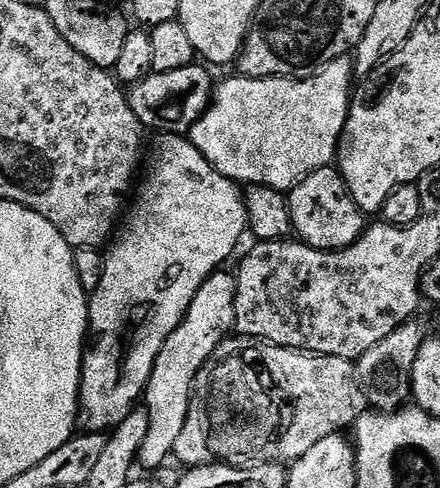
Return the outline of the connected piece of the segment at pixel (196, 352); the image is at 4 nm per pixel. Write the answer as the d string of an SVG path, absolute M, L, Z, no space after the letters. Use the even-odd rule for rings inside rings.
M219 272L211 276L202 285L200 292L192 300L184 320L164 340L164 348L160 348L160 356L156 356L156 364L152 368L152 376L146 385L144 409L148 414L148 432L144 435L144 444L140 444L137 465L146 470L158 470L169 459L174 450L176 436L180 436L180 428L188 414L188 404L192 396L192 388L200 368L212 356L218 345L226 341L234 330L236 316L236 277L233 273Z

